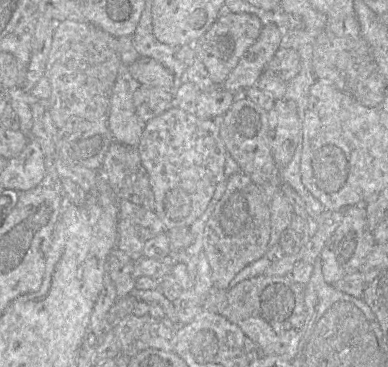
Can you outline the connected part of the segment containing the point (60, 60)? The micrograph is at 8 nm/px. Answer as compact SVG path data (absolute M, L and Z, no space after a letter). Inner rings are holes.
M66 20L55 25L44 77L51 85L48 109L60 130L72 117L85 121L105 120L112 90L122 64L116 38L87 22Z

